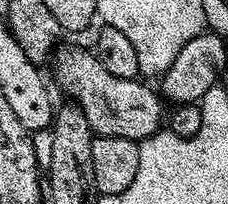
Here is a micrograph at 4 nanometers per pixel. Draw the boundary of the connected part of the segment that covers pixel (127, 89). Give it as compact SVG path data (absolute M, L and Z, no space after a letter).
M64 47L56 52L52 60L53 75L57 78L58 85L69 94L66 96L76 103L79 109L83 109L87 125L91 125L94 136L127 137L140 141L162 130L163 99L154 88L153 92L147 84L141 83L145 81L140 78L115 77L115 73L103 69L92 50Z

